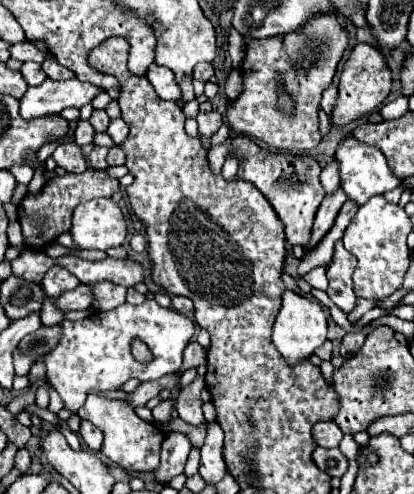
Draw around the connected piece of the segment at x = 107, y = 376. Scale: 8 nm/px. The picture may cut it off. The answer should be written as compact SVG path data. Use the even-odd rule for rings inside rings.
M147 299L145 303L141 305L121 305L113 311L103 311L103 313L93 313L81 321L67 321L63 319L61 321L61 339L59 339L59 345L53 349L53 353L49 353L45 357L45 365L47 365L47 377L49 377L49 383L55 387L55 391L59 393L59 397L63 399L63 405L65 409L69 409L71 413L77 413L89 391L117 391L121 389L131 377L139 379L139 381L153 381L153 379L159 379L167 373L173 373L173 371L179 371L181 363L183 363L183 351L187 347L187 343L191 341L193 333L195 333L195 325L189 317L185 317L183 313L177 313L175 309L163 309L157 305L155 299ZM137 337L141 339L143 343L149 345L151 353L153 353L153 361L149 365L139 365L133 355L129 353L129 343L131 339Z

